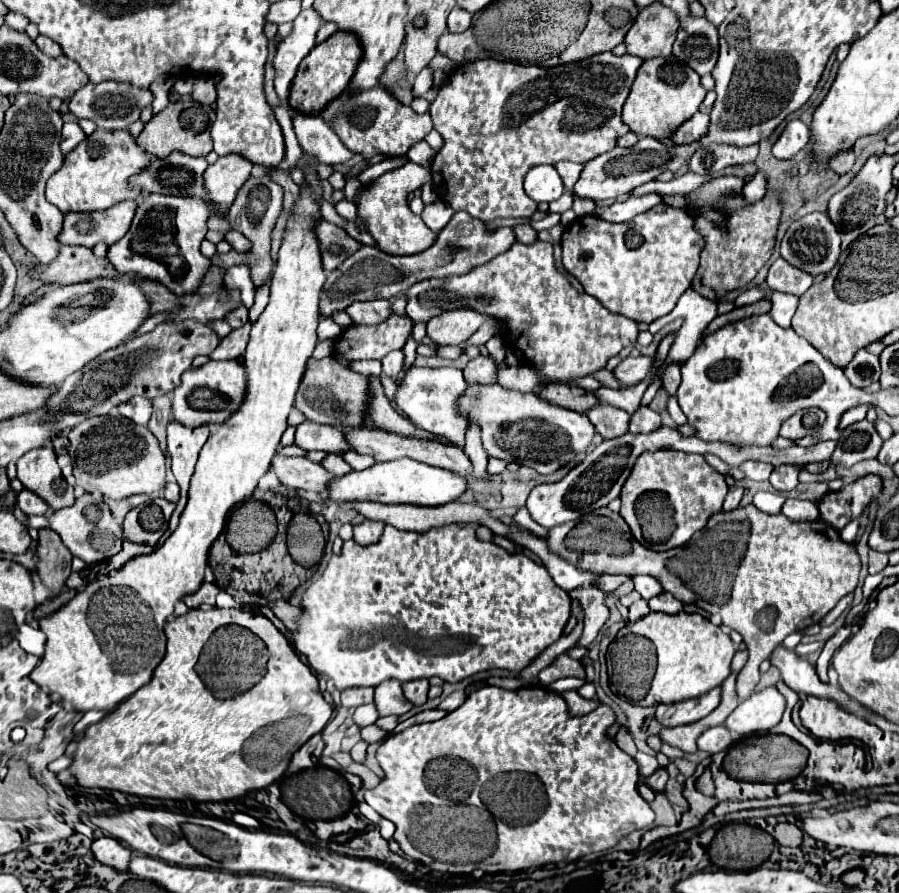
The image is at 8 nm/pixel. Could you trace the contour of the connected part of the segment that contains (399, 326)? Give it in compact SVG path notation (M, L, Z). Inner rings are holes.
M392 314L376 326L348 326L334 342L332 358L348 368L356 360L382 360L392 350L402 350L412 334L412 320L408 316Z

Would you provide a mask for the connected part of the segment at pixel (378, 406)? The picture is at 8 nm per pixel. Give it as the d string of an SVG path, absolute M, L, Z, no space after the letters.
M370 378L370 384L372 384L372 394L374 396L372 396L372 402L370 402L372 412L368 414L368 418L372 418L372 426L382 428L386 432L404 434L404 436L439 440L435 434L418 430L408 418L402 418L402 416L396 414L396 410L388 402L388 398L384 394L384 388L382 388L382 384L380 384L378 378Z

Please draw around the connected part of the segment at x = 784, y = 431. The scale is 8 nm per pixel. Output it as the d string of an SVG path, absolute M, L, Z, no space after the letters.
M796 412L792 418L784 420L784 426L780 426L780 436L788 440L798 440L808 434L808 428L802 424L804 412Z

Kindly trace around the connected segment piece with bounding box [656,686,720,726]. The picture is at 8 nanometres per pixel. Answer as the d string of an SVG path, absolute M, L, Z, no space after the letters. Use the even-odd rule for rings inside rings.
M716 686L714 690L710 690L698 698L692 698L692 700L682 700L682 702L674 702L674 704L658 704L656 720L662 726L692 724L692 722L708 716L718 704L720 704L720 686Z

